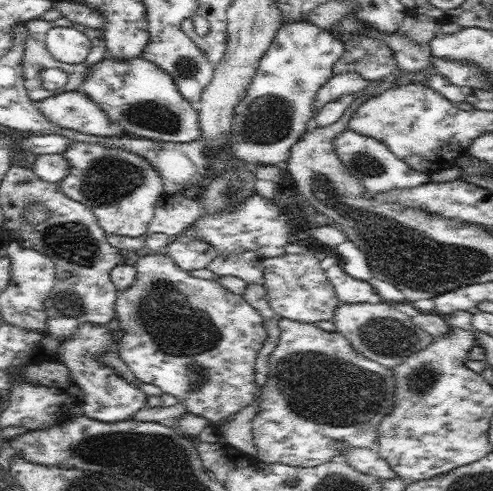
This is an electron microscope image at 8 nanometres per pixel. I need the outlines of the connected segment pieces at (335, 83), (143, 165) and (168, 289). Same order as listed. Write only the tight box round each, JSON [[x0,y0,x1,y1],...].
[[314,72,370,112],[58,142,164,237],[112,252,268,426]]

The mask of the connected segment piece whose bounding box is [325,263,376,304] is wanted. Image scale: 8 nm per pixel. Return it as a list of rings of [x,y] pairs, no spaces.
[[[340,263],[330,266],[330,268],[325,270],[325,273],[328,280],[332,283],[341,304],[368,303],[368,300],[376,294],[368,281],[346,274]]]

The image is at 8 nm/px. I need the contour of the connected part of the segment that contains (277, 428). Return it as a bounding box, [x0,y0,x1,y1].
[253,317,394,468]

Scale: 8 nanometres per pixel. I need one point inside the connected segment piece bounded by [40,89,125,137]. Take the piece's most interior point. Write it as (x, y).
(73, 110)

